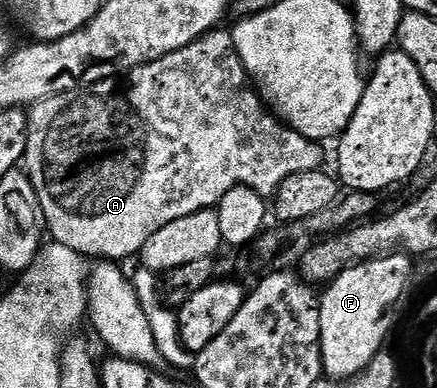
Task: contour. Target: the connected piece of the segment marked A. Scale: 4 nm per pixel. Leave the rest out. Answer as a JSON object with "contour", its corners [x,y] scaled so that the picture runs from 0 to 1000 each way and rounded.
{"contour":[[[483,77],[437,116],[400,137],[382,137],[382,147],[364,157],[346,157],[336,168],[311,173],[284,198],[238,204],[204,224],[135,240],[94,265],[73,268],[62,296],[64,358],[53,430],[76,472],[87,518],[94,521],[110,603],[128,624],[172,642],[190,662],[224,657],[220,665],[231,673],[279,673],[277,668],[295,668],[302,657],[307,665],[320,660],[339,616],[362,601],[364,590],[410,562],[494,536],[508,508],[533,482],[570,482],[600,508],[616,508],[632,495],[641,472],[668,448],[723,441],[737,428],[744,389],[735,379],[741,376],[732,366],[693,353],[611,284],[595,242],[581,232],[565,201],[563,178],[542,142],[542,119],[533,113],[531,88],[522,77],[506,77]]]}

